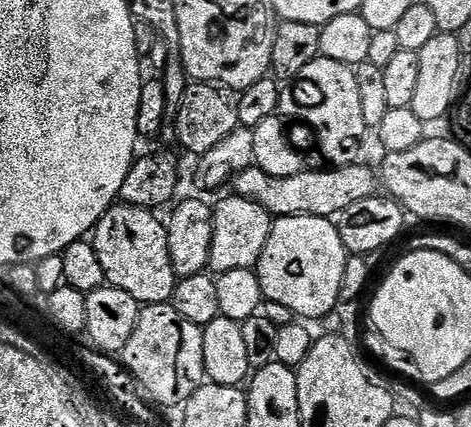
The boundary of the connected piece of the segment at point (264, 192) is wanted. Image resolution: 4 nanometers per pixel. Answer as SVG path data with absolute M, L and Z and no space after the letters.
M254 164L245 171L238 172L232 179L231 186L237 189L234 190L236 197L255 200L255 204L259 204L277 218L315 216L332 219L347 208L351 208L351 204L359 200L367 200L378 193L378 171L374 167L372 170L369 166L361 165L325 168L329 170L306 168L300 170L295 176L267 176L267 172L263 172Z

